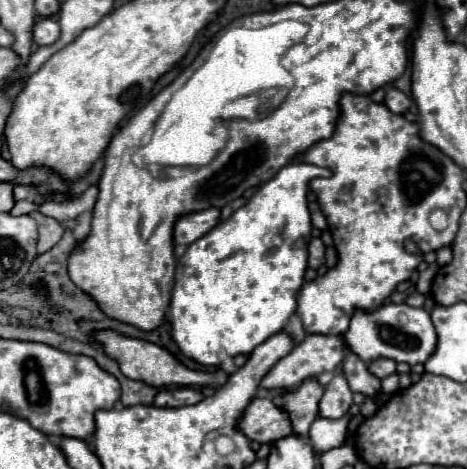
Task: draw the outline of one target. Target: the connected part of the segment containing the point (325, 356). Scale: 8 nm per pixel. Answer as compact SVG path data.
M307 335L303 343L299 343L289 355L279 359L273 369L265 375L261 381L261 387L273 389L273 387L297 387L305 379L315 379L321 373L333 373L345 359L347 355L347 345L343 335Z

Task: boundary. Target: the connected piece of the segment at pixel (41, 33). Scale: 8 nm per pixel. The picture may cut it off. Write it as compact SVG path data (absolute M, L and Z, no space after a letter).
M45 17L45 19L39 19L33 27L33 41L37 45L53 45L61 35L61 29L59 29L59 23L51 17Z

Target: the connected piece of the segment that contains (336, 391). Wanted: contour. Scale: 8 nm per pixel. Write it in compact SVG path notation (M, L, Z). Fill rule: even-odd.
M339 373L325 385L325 393L319 401L319 415L327 419L339 419L349 411L351 405L353 405L353 391L349 389L345 375Z

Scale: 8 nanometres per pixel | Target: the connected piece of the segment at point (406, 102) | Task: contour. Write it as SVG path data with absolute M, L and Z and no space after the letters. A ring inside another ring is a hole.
M389 87L387 89L387 95L385 95L385 105L393 111L393 113L405 113L411 105L411 99L399 91L397 87Z

